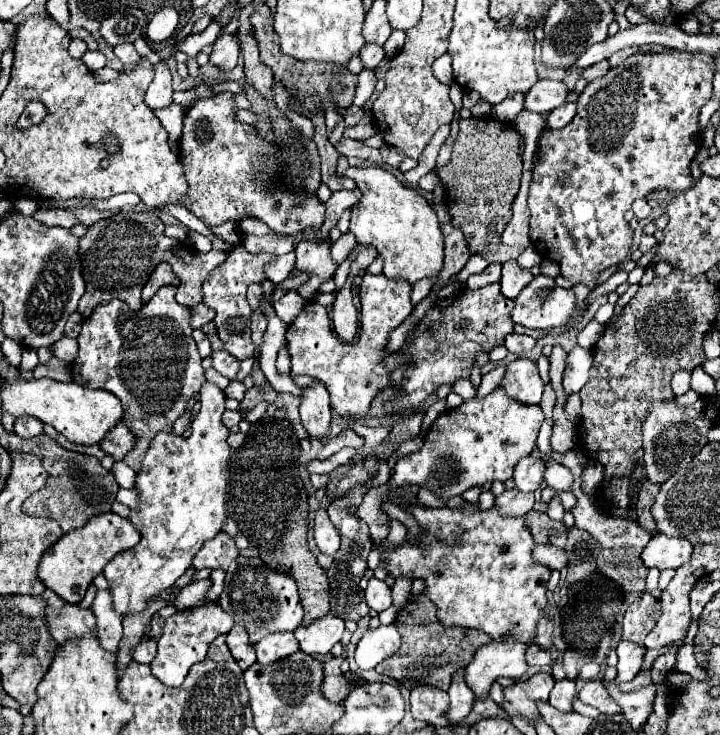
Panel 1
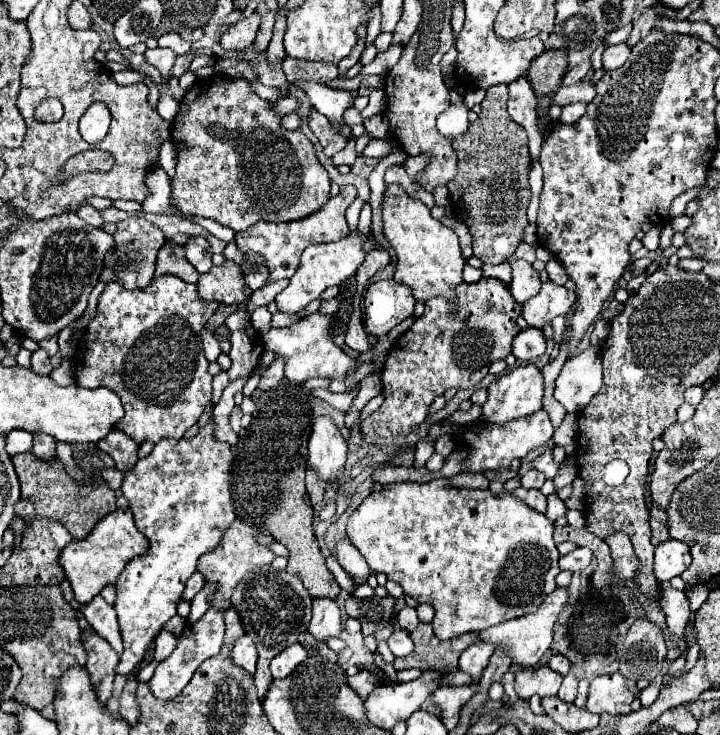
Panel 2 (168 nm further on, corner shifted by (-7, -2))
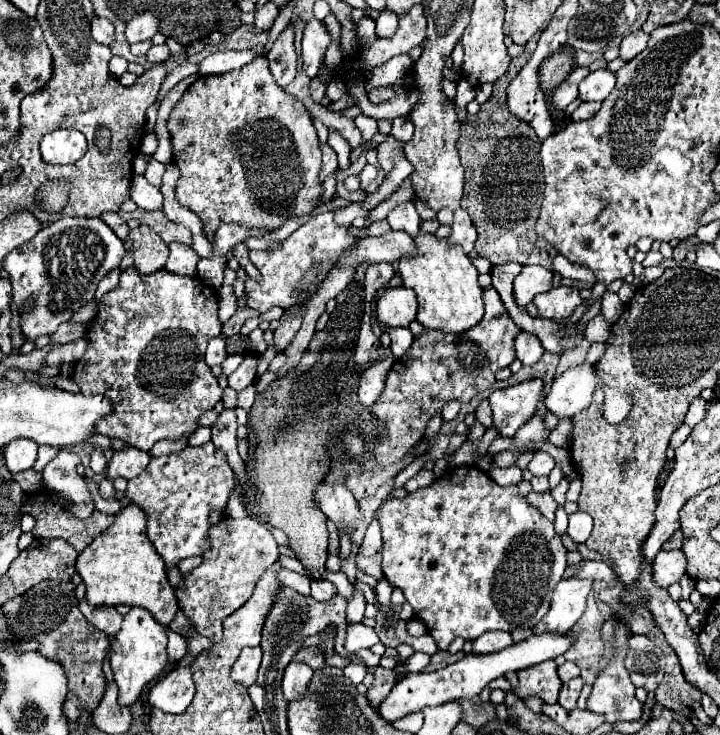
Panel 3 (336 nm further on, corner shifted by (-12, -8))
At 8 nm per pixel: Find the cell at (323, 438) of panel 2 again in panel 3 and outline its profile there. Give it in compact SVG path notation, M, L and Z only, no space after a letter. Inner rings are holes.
M320 483L316 491L316 503L326 513L326 517L336 525L338 533L344 531L346 535L352 535L364 521L358 501L346 489L346 485Z

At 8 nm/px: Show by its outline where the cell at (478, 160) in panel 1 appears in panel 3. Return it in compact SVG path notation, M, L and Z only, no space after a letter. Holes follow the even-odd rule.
M540 33L538 37L532 37L522 55L510 61L508 71L494 83L494 91L490 99L480 105L480 111L476 115L466 115L458 139L460 161L466 169L462 209L470 215L478 231L476 251L492 265L500 265L506 261L516 261L524 265L524 261L536 247L534 223L540 213L544 191L540 139L528 123L520 121L508 111L506 87L532 57L538 39Z

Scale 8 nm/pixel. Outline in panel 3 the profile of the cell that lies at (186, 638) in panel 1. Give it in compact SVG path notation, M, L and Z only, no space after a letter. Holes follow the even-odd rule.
M178 667L160 679L148 693L150 707L164 713L184 713L194 697L194 681L190 667Z

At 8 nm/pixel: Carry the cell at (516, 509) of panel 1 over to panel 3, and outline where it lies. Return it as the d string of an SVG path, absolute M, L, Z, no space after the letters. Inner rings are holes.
M532 491L532 493L528 493L528 495L526 495L526 499L528 499L528 503L532 503L534 507L538 507L546 519L554 521L556 501L552 499L550 491L544 491L544 493L536 493L536 491Z

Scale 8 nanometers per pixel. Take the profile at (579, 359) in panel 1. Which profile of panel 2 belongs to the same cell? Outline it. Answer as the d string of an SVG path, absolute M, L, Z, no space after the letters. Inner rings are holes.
M595 347L573 355L555 381L555 399L569 411L581 411L601 389L601 353Z

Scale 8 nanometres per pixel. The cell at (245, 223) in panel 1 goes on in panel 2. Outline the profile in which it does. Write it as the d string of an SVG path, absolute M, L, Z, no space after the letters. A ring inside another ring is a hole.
M353 185L343 187L341 193L337 197L331 197L327 201L327 205L323 209L319 209L315 215L309 215L299 221L291 221L291 223L279 223L279 225L267 223L267 221L255 223L255 227L237 233L235 243L241 251L255 251L265 257L265 265L269 269L269 281L291 279L291 275L295 275L295 271L297 271L299 257L307 245L331 243L331 241L339 241L349 235L349 227L345 223L345 211L353 203L355 197L357 197L357 189Z

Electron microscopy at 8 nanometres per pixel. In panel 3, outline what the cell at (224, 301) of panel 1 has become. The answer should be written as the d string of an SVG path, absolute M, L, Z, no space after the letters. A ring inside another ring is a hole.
M254 355L244 357L244 361L240 363L240 367L228 377L228 387L236 389L236 391L242 391L248 385L252 385L254 379L256 379L256 361L258 359Z

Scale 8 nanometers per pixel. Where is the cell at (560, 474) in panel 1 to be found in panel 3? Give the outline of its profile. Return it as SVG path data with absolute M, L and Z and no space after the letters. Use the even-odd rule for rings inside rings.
M536 451L534 459L528 463L528 471L532 475L548 475L552 469L554 469L554 459L542 451Z

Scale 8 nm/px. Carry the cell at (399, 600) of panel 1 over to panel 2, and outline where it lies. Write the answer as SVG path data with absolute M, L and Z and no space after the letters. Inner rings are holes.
M405 605L405 607L399 611L399 615L397 615L397 623L399 623L399 627L405 629L405 631L415 629L417 623L419 623L419 619L417 619L417 611L415 611L413 607L407 607L407 605Z

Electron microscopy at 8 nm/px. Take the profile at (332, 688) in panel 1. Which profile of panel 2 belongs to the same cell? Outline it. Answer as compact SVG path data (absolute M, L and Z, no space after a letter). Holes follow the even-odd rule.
M359 671L357 675L353 677L347 677L347 683L349 687L361 697L361 699L367 699L367 695L379 685L379 677L373 673L373 671Z

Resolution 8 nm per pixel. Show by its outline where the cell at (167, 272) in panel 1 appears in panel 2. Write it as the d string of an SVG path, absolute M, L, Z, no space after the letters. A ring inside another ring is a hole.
M167 241L165 247L161 247L161 251L157 255L155 277L159 279L161 275L175 275L175 277L183 279L185 283L197 283L197 277L199 277L195 267L191 267L191 263L187 263L183 247L175 245L171 241Z

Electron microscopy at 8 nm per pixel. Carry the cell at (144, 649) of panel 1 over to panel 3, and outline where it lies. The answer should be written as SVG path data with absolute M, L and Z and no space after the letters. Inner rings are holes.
M168 631L168 657L178 663L186 655L186 639L174 631Z

